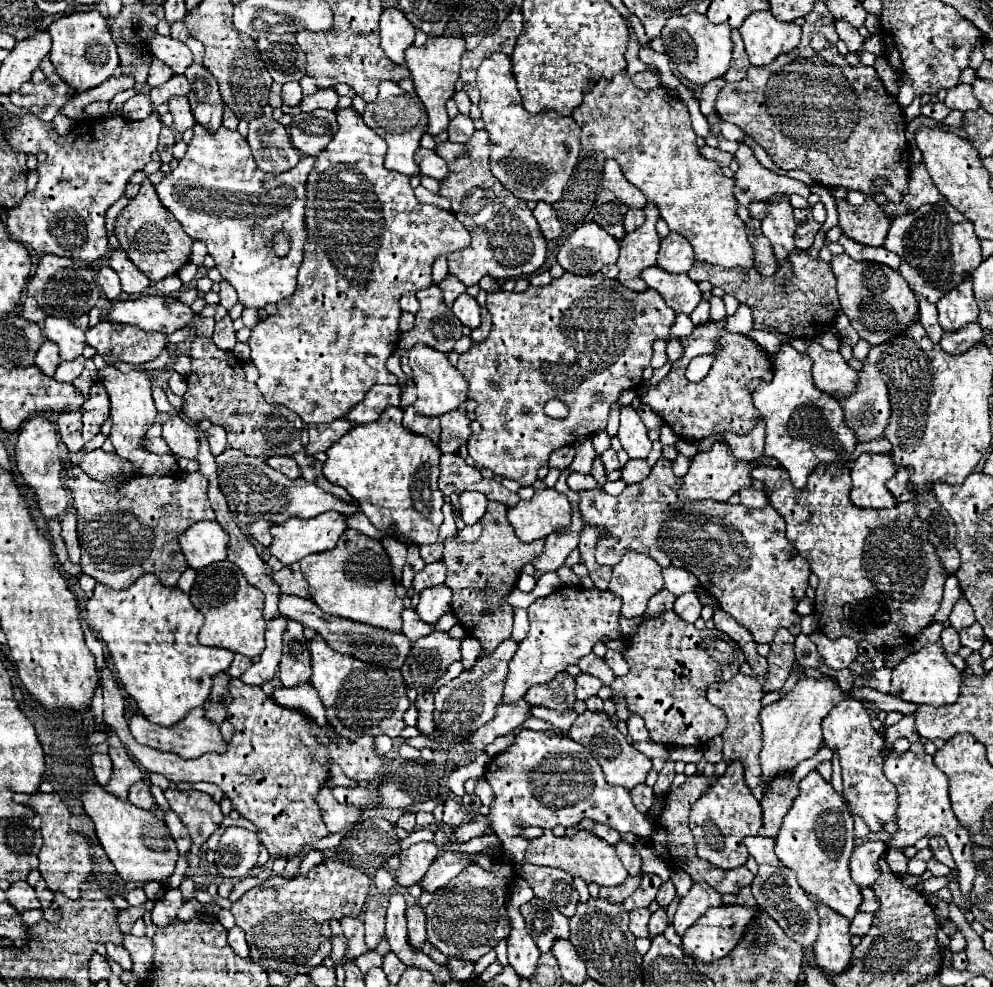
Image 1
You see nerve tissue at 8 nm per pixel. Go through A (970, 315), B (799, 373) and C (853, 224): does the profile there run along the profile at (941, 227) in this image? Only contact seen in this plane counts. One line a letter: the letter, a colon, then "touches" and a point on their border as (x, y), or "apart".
A: touches (953, 290)
B: apart
C: touches (887, 233)

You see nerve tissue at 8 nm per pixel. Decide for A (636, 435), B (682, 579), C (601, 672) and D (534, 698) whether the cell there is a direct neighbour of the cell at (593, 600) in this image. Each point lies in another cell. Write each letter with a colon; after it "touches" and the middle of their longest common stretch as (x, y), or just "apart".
A: apart
B: apart
C: touches (583, 656)
D: touches (543, 683)

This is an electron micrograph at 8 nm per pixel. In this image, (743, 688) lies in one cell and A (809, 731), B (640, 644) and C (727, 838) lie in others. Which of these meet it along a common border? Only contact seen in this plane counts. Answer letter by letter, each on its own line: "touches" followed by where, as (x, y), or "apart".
A: touches (761, 744)
B: touches (719, 706)
C: touches (743, 773)

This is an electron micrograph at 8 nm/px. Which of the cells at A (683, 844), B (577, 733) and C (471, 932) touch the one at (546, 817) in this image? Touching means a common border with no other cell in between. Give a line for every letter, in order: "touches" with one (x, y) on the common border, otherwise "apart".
A: touches (652, 830)
B: touches (598, 764)
C: touches (508, 857)

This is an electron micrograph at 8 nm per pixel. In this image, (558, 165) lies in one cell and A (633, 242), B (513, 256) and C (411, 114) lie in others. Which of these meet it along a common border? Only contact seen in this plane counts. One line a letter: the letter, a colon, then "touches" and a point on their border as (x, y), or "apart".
A: apart
B: touches (492, 173)
C: apart

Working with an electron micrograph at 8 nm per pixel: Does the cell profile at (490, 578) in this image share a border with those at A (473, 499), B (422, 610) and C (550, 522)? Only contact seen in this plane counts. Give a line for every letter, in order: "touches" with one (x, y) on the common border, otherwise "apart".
A: touches (485, 511)
B: touches (451, 596)
C: touches (516, 534)

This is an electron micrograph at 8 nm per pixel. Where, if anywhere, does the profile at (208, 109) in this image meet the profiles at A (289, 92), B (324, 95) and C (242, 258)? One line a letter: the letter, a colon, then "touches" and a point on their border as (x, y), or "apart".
A: apart
B: apart
C: touches (206, 129)

